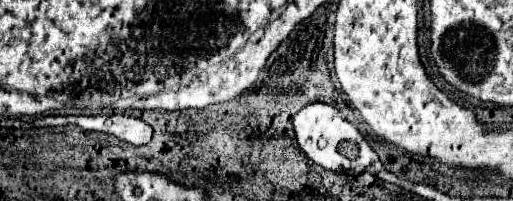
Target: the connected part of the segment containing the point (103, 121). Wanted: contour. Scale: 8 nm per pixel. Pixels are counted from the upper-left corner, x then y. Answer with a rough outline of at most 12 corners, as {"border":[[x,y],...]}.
{"border":[[128,115],[46,116],[34,127],[76,125],[146,145],[152,127]]}

